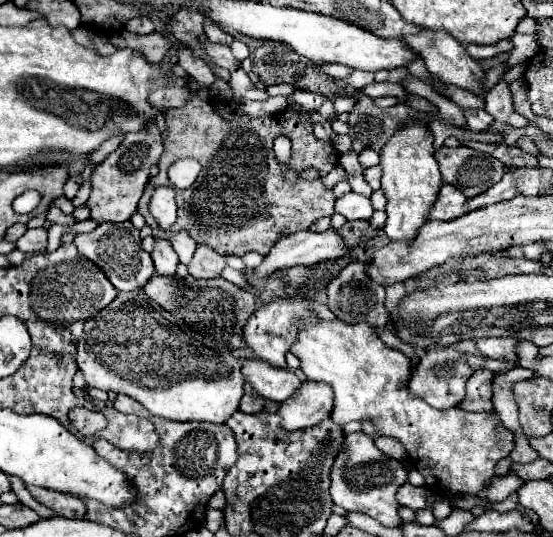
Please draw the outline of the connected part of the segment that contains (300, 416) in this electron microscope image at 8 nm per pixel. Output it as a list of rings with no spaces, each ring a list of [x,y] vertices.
[[[305,380],[297,392],[281,404],[279,414],[283,418],[281,428],[303,430],[329,418],[333,410],[333,390],[325,382]]]

